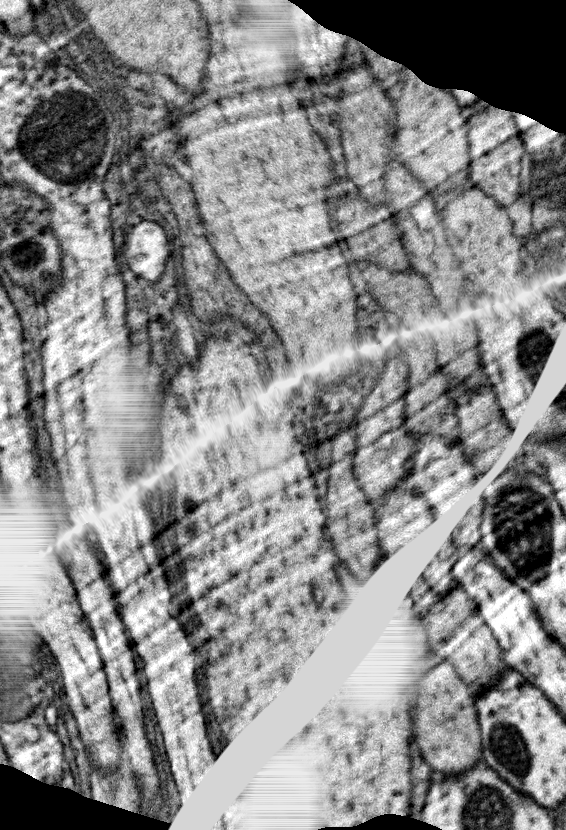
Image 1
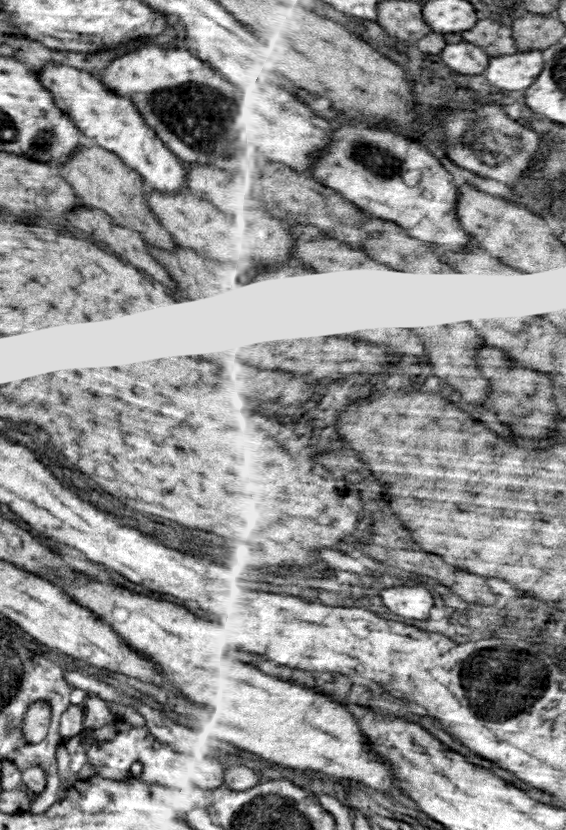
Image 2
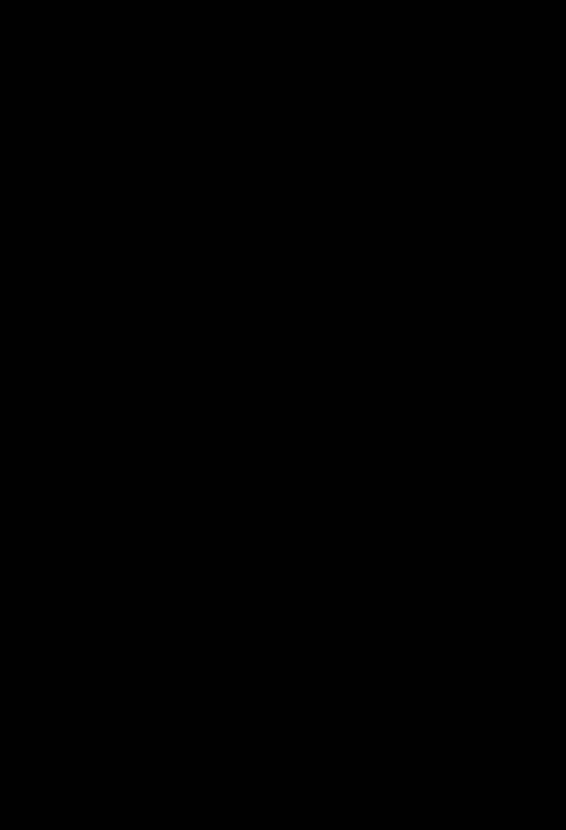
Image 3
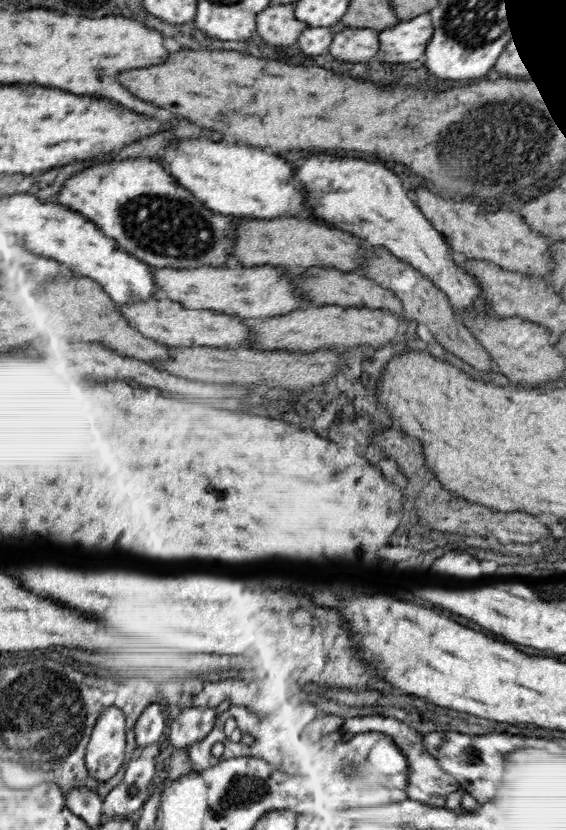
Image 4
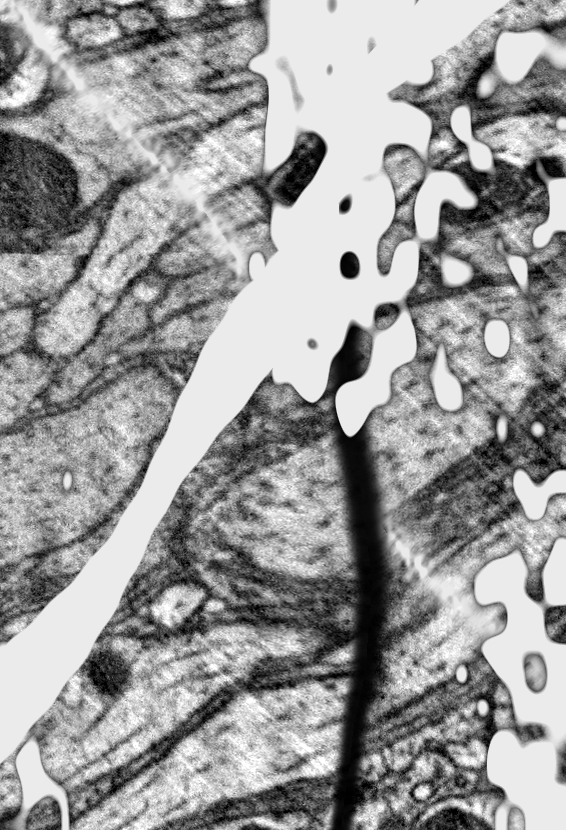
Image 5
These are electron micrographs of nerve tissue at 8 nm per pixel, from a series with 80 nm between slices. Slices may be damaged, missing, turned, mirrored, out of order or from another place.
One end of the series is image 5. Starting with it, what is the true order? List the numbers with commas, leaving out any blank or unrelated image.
5, 4, 2, 1

